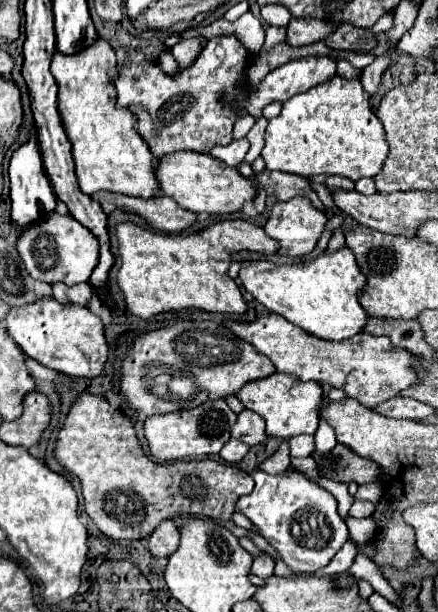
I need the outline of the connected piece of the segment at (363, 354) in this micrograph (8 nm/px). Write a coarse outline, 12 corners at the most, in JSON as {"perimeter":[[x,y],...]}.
{"perimeter":[[279,314],[227,322],[277,372],[369,408],[419,384],[413,354],[359,332],[329,342]]}

